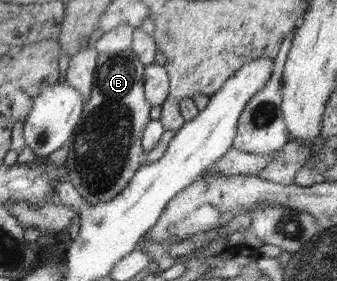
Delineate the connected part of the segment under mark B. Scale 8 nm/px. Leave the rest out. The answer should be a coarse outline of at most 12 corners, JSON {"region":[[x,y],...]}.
{"region":[[102,58],[64,179],[91,204],[147,162],[144,67]]}

